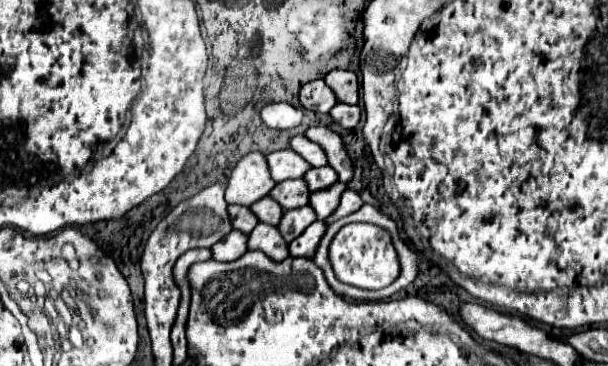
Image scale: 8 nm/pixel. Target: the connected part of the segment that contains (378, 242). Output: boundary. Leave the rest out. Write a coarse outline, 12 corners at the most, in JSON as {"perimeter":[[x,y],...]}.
{"perimeter":[[346,224],[328,256],[336,278],[380,290],[398,256],[384,228]]}

